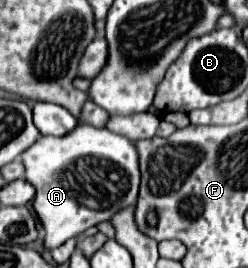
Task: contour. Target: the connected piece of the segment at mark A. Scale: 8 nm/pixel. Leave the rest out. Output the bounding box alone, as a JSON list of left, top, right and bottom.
[22,123,140,251]

